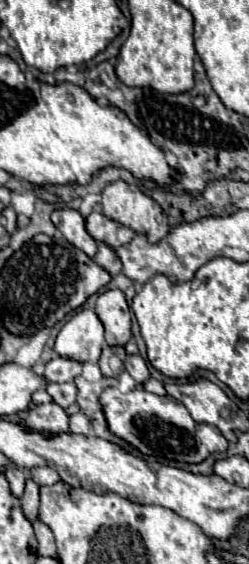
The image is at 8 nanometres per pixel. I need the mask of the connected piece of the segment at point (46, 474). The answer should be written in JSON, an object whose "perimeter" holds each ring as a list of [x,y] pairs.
{"perimeter":[[[32,468],[28,470],[30,472],[30,478],[36,482],[36,484],[44,484],[44,486],[52,486],[54,482],[58,482],[58,474],[52,470],[52,468]]]}

